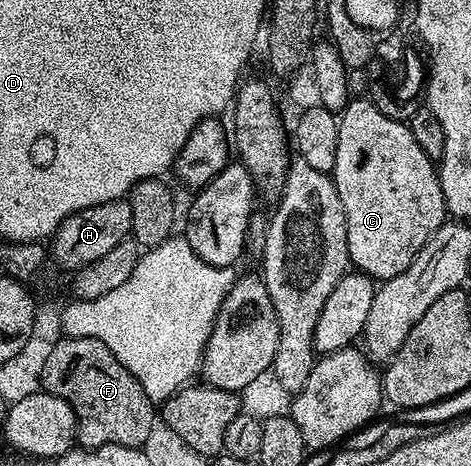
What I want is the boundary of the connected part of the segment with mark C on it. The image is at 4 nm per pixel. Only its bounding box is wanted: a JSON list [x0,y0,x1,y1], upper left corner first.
[332,98,447,282]

